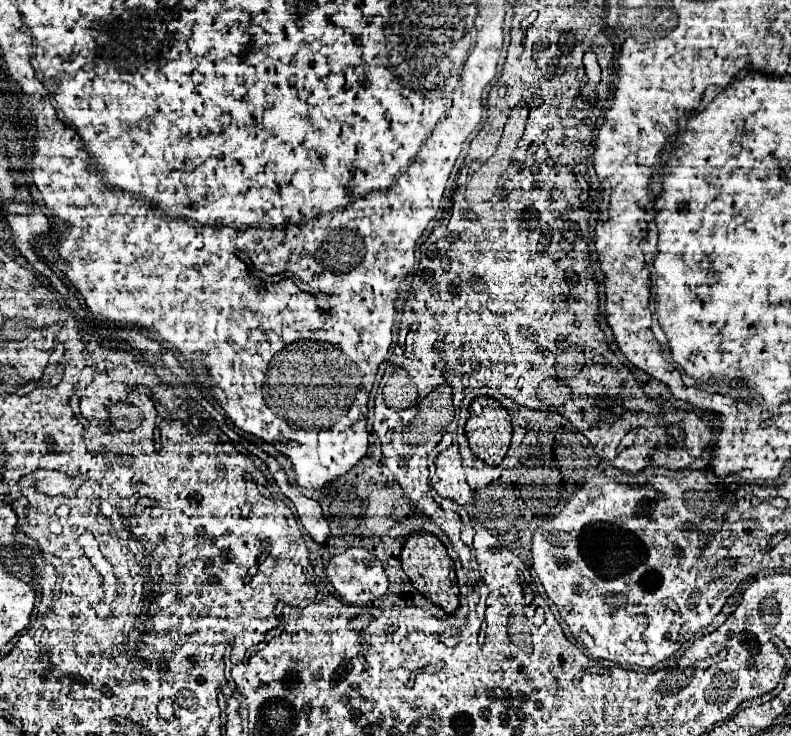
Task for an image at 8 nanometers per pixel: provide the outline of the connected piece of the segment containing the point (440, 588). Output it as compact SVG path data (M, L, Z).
M424 529L414 531L406 535L404 547L402 547L402 569L414 583L414 587L424 593L426 599L430 599L434 605L440 605L446 613L454 613L458 607L458 583L454 573L454 561L448 557L448 551L444 543Z

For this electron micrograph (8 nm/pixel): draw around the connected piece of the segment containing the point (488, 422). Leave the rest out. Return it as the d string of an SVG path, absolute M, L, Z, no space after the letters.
M486 395L478 397L470 405L466 435L476 457L488 465L498 465L512 439L510 413L496 399Z

